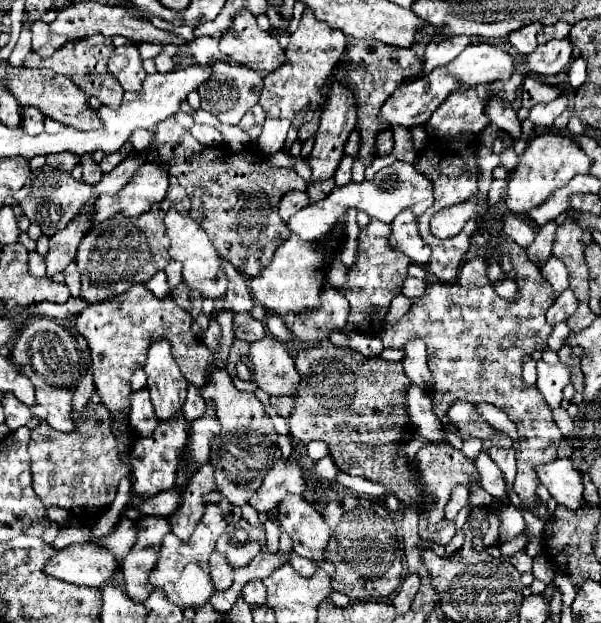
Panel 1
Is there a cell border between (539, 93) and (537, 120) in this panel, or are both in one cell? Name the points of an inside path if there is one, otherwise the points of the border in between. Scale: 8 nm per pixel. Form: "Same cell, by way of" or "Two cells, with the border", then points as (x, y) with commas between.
Two cells, with the border (530, 109), (536, 106), (536, 104), (552, 102), (552, 100), (555, 100), (563, 93)

